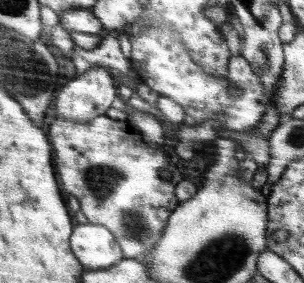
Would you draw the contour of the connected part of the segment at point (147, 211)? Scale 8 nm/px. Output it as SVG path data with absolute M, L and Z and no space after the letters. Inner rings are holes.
M106 115L87 123L57 119L49 127L49 139L52 139L53 149L57 151L57 171L65 191L79 201L80 209L88 221L104 225L113 231L113 235L117 235L117 239L121 239L121 247L125 247L125 258L137 258L157 246L172 211L180 205L176 187L183 179L181 171L173 167L165 152L151 149L139 133L131 131L127 121L113 121ZM163 171L171 173L168 179L161 175Z

